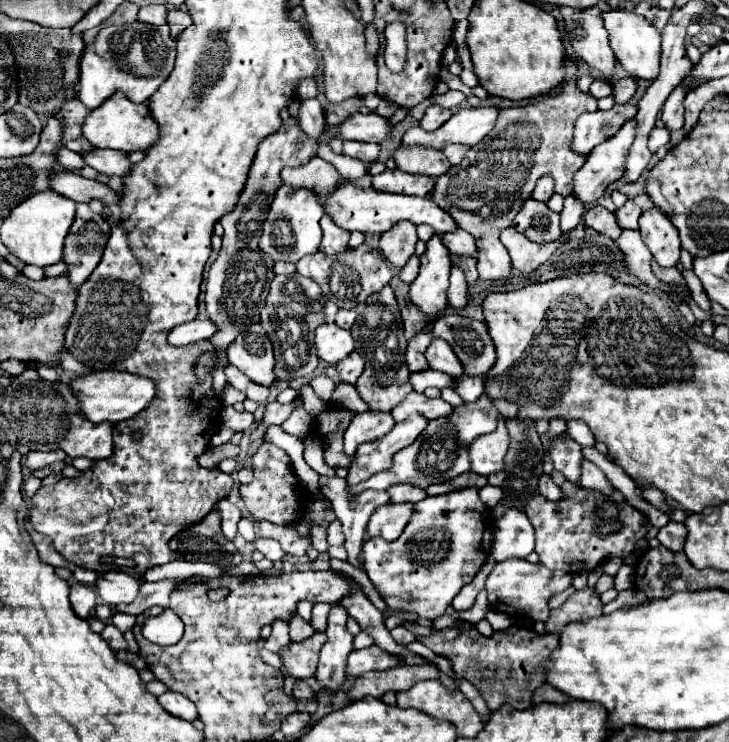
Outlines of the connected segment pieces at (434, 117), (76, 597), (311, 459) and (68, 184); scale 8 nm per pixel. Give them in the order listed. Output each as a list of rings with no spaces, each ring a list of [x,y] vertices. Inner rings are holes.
[[[430,106],[430,108],[426,110],[426,114],[424,114],[424,118],[420,120],[420,126],[422,126],[424,130],[436,130],[436,128],[440,128],[450,116],[452,116],[450,110],[440,108],[440,106]]]
[[[76,582],[70,586],[70,604],[80,618],[88,618],[96,606],[96,594],[90,586]]]
[[[308,434],[308,438],[304,438],[304,459],[306,463],[320,476],[334,476],[336,472],[324,464],[323,453],[323,444],[320,438]]]
[[[58,170],[50,176],[50,188],[58,194],[74,200],[74,202],[90,202],[92,198],[102,200],[102,204],[120,204],[120,196],[112,192],[108,186],[82,178],[80,174],[72,174],[68,170]]]

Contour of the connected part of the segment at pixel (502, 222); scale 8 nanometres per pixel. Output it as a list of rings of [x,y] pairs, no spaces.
[[[572,78],[556,94],[548,94],[538,102],[540,116],[532,116],[532,104],[500,110],[492,132],[480,144],[468,150],[464,158],[464,170],[456,170],[454,166],[436,180],[436,192],[432,194],[432,200],[454,218],[458,228],[474,236],[478,248],[478,274],[482,280],[494,282],[510,276],[510,256],[500,244],[498,236],[500,230],[512,224],[514,216],[522,208],[522,202],[530,198],[540,176],[550,174],[556,182],[558,194],[568,196],[572,192],[572,178],[584,164],[584,156],[576,156],[572,152],[574,120],[580,114],[594,110],[598,110],[596,98],[592,94],[580,92],[576,88],[576,78]]]

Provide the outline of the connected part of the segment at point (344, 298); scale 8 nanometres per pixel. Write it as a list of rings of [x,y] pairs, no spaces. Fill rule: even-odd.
[[[360,244],[358,248],[346,248],[336,256],[324,256],[324,252],[308,254],[296,264],[296,272],[300,276],[312,278],[328,300],[332,300],[338,308],[346,310],[354,308],[354,304],[364,302],[370,294],[380,292],[380,288],[384,288],[384,284],[388,284],[392,278],[390,266],[384,256],[378,250],[372,250],[368,244]]]

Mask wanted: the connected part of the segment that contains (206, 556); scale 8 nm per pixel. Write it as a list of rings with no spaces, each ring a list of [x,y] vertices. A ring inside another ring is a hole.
[[[212,510],[200,524],[182,530],[170,540],[170,548],[180,552],[190,562],[212,562],[230,566],[230,542],[220,528],[220,512]]]

